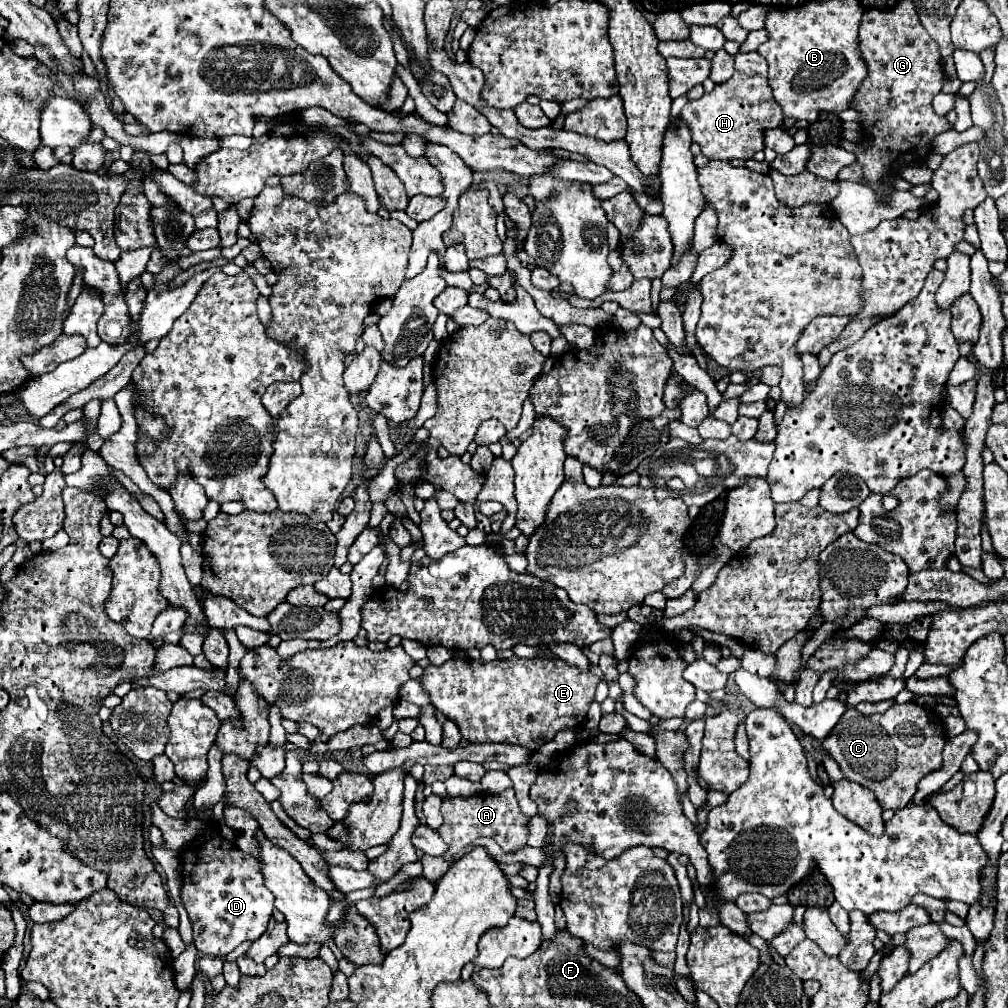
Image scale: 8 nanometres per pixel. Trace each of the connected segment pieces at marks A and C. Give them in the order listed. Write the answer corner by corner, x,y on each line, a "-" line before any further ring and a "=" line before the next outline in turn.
508,789
500,795
478,793
472,797
446,797
442,803
442,817
444,817
444,823
438,827
438,835
448,845
448,851
442,855
444,861
448,863
452,863
454,855
466,849
478,837
492,837
506,853
516,851
526,845
528,817
522,815
518,801
514,797
514,789
=
914,703
892,705
882,715
862,715
848,707
840,725
824,741
824,749
836,759
846,779
860,783
876,793
884,809
902,809
916,793
918,781
942,765
942,747
946,743
945,726
935,713

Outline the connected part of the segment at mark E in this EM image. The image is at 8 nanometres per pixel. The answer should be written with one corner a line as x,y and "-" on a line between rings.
510,657
506,661
490,661
480,665
478,659
450,659
444,665
430,665
422,675
424,689
430,693
430,701
436,709
440,709
448,719
454,719
460,727
460,733
470,743
516,743
536,751
540,745
550,741
558,731
580,727
586,719
588,707
594,699
594,691
598,685
598,677
592,673
584,673
576,667
570,667
562,659
520,659

